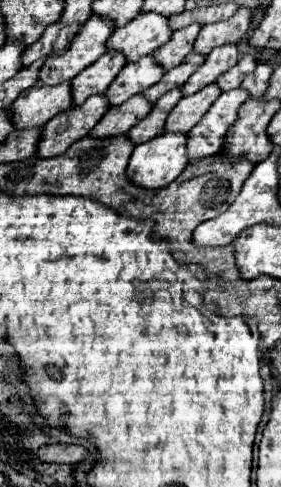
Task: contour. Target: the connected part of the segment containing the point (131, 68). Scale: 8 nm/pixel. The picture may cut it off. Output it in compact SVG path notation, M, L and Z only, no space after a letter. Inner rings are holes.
M153 54L137 60L137 62L129 62L119 74L117 78L111 82L111 86L107 88L105 96L109 98L111 106L123 104L125 100L129 100L133 94L143 92L145 88L153 86L155 82L161 80L161 76L165 74L163 66L159 66L153 58Z

